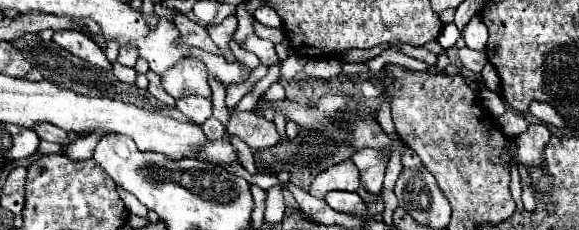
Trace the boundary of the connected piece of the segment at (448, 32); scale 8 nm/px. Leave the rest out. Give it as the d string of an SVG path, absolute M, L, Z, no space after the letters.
M449 23L449 25L443 27L443 31L441 31L441 35L439 35L437 41L441 43L443 49L449 49L449 47L455 45L455 41L457 41L459 37L461 37L461 33L459 33L457 25L455 25L455 23Z

